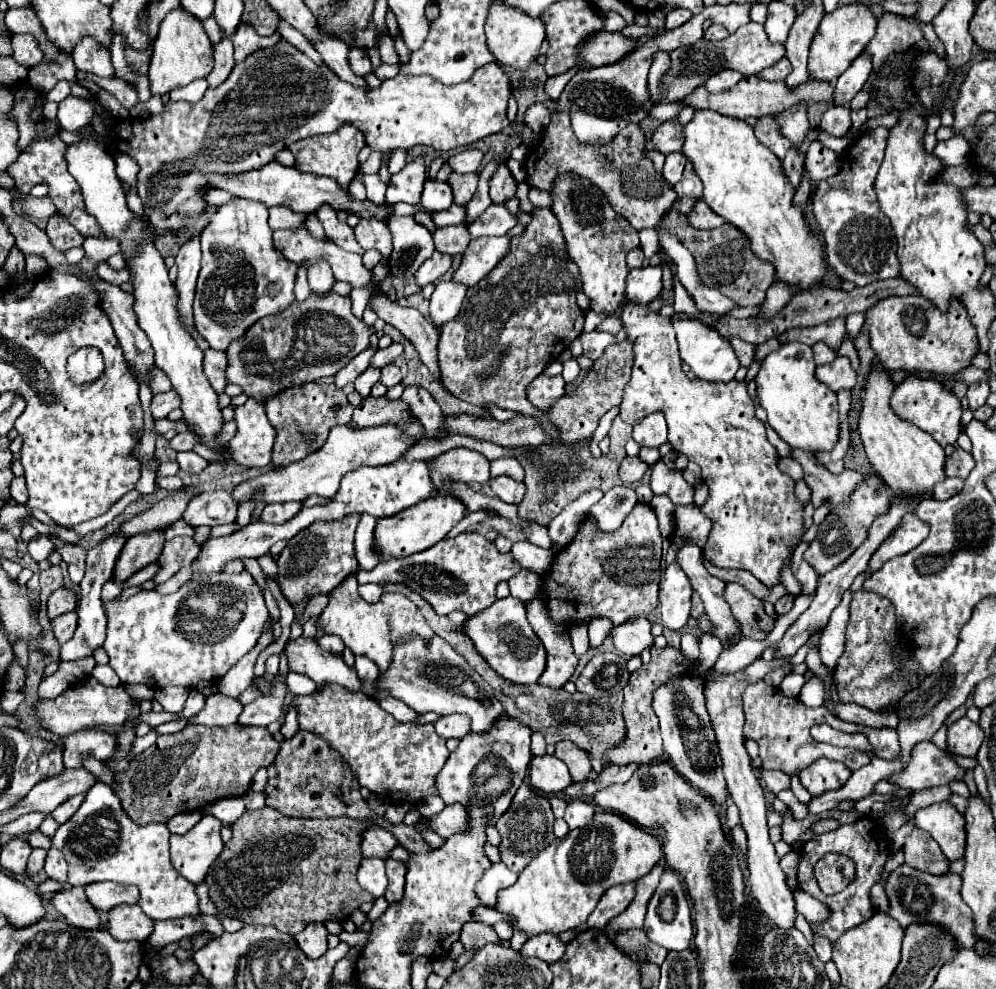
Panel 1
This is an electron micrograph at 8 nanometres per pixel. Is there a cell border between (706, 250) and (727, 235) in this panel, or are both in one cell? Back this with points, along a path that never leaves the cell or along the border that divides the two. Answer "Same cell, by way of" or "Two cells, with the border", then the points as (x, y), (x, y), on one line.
Same cell, by way of (720, 249)

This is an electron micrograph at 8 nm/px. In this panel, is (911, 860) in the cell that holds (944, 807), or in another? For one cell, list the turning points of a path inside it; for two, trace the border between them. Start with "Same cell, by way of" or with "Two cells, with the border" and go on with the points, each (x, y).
Two cells, with the border (916, 827), (930, 834), (951, 863)

